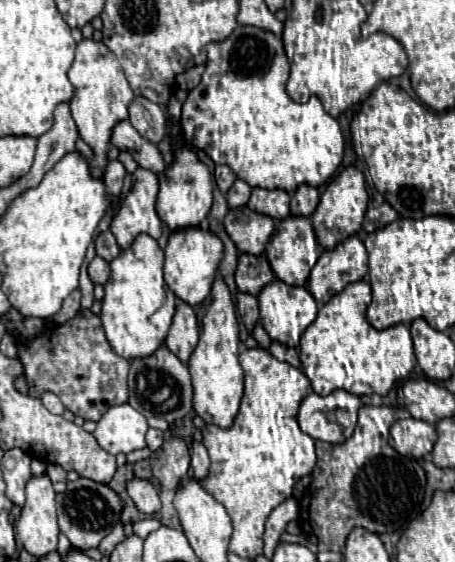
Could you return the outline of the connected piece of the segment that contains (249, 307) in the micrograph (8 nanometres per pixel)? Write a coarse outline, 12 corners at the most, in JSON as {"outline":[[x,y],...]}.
{"outline":[[237,293],[237,311],[247,327],[259,319],[257,297]]}

